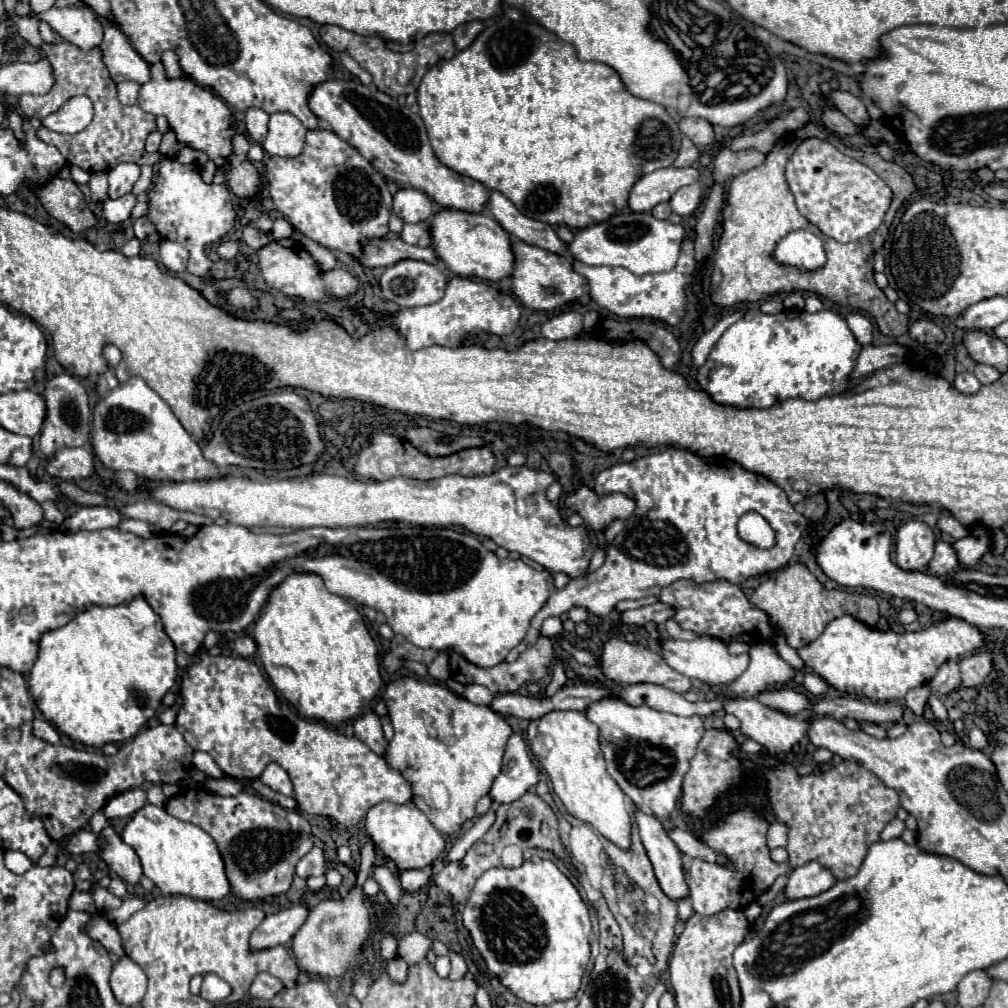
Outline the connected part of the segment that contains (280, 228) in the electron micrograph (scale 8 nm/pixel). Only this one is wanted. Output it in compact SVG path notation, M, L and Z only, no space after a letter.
M275 219L275 225L273 225L273 229L271 229L271 235L275 237L275 239L285 239L285 237L291 237L293 235L293 227L289 225L289 221L285 221L285 219Z

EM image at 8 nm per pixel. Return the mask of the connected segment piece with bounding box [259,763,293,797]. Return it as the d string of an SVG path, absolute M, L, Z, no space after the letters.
M269 763L269 765L265 767L265 771L261 773L259 779L261 779L265 785L269 785L271 789L275 789L275 791L287 795L287 797L293 795L291 779L289 779L287 771L285 771L281 765L277 765L277 763Z

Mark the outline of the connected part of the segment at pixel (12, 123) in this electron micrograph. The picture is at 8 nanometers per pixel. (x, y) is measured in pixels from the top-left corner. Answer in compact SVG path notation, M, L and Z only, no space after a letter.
M9 107L9 113L7 113L7 119L9 119L9 127L15 131L17 139L23 141L23 131L21 131L21 117L17 115L17 111L13 107Z

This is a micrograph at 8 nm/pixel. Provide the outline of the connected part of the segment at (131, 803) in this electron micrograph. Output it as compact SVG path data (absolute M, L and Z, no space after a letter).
M129 789L125 793L119 793L107 801L107 805L101 809L105 811L107 819L117 819L117 817L129 817L135 811L139 811L147 803L147 795L143 789Z

